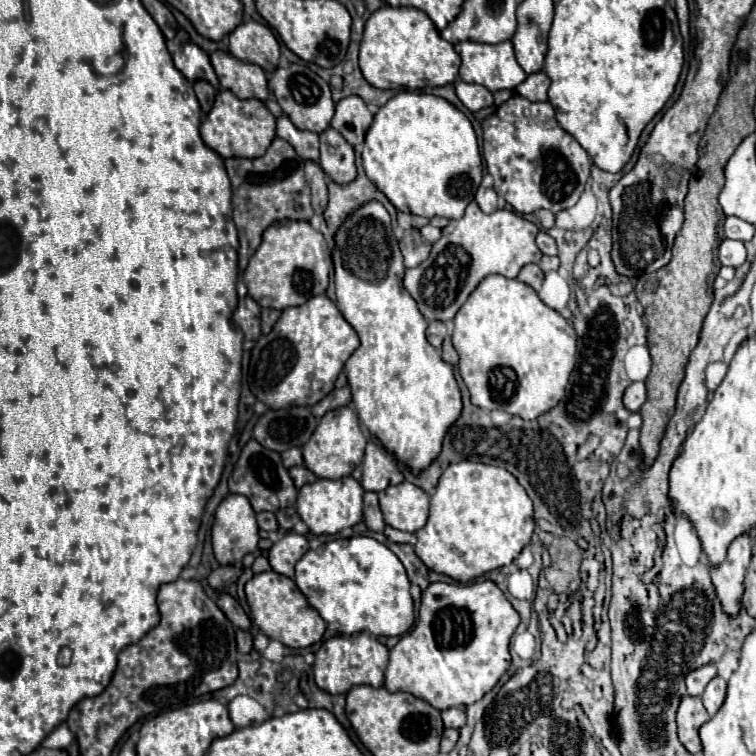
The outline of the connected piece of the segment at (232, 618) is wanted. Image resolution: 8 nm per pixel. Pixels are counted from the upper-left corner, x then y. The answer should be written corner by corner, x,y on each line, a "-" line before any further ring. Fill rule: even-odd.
220,595
218,597
218,607
222,609
222,613
228,617
228,621
236,627
236,629
242,629
242,631
250,631
250,619
248,615
242,611
242,607
238,605
236,599
232,599
230,595

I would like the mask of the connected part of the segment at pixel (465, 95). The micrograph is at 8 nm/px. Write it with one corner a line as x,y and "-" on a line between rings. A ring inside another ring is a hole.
456,81
456,95
464,103
464,107
470,109
472,113
484,107
492,107
492,93
482,85

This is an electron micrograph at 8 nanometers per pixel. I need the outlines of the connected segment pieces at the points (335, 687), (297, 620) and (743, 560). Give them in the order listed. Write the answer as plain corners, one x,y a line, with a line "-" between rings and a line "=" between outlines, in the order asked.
356,633
356,635
342,635
332,637
320,645
314,659
314,681
316,685
330,693
346,693
354,685
370,685
370,687
382,687
384,685
384,671
388,665
388,649
376,641
376,637
368,633
=
274,571
258,573
246,583
246,599
252,611
254,623
266,637
276,639
292,649
304,649
322,641
326,623
318,613
314,613
314,609
308,607
306,599
302,597
300,589
292,579
282,577
=
750,535
732,541
726,559
718,569
712,569
712,583
722,611
728,617
738,617
744,595
744,573
750,563

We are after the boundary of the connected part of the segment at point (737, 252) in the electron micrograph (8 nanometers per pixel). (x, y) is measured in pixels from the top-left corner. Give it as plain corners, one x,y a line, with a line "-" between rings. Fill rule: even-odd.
724,239
720,243
720,263
726,267
740,267
746,261
746,247
740,241

